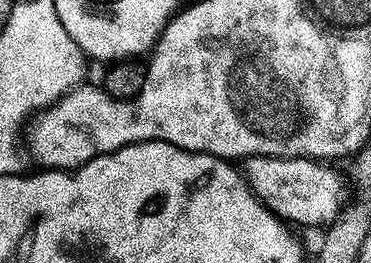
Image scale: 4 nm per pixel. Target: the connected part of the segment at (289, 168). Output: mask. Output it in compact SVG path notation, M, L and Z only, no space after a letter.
M249 155L243 159L242 173L255 197L278 218L302 226L327 226L337 217L346 200L343 177L341 180L328 166L331 165L311 158Z

